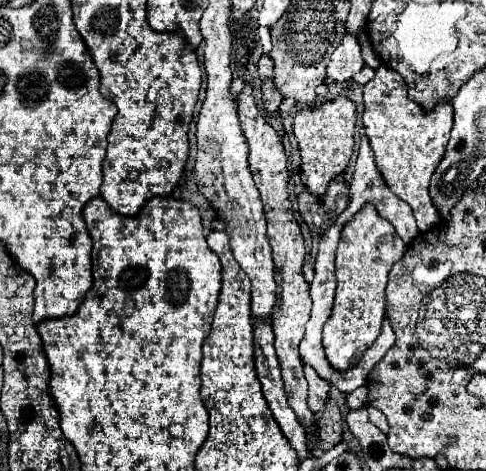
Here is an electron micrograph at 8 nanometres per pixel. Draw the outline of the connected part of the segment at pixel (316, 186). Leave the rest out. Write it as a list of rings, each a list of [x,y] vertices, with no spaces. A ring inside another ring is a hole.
[[[336,97],[322,103],[320,107],[304,107],[294,117],[294,135],[298,139],[302,157],[302,175],[306,177],[306,187],[322,195],[328,183],[346,169],[352,149],[354,149],[354,125],[356,125],[356,105],[348,97]]]

